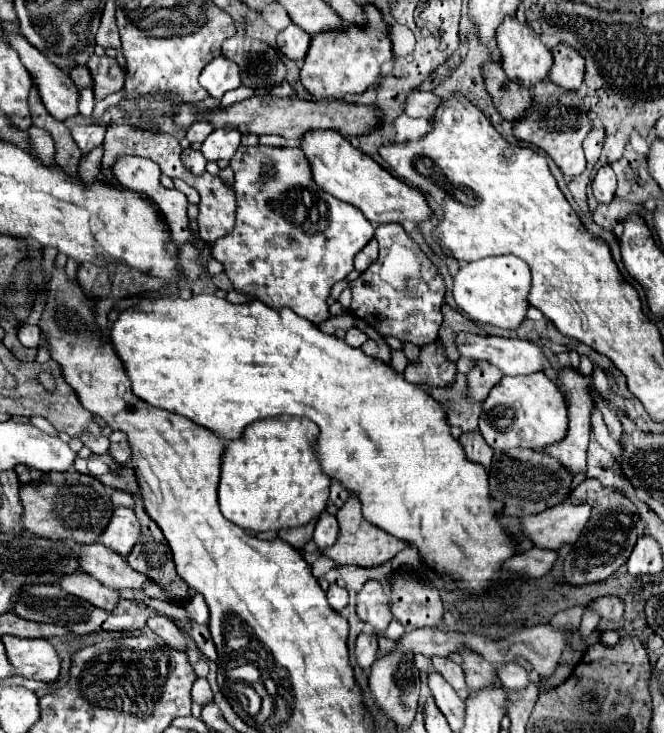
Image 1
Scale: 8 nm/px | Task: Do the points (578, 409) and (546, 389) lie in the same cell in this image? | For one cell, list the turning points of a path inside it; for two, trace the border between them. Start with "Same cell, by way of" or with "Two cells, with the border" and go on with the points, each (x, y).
Two cells, with the border (538, 450), (562, 441), (563, 437), (567, 434), (568, 411), (565, 396), (556, 381)

